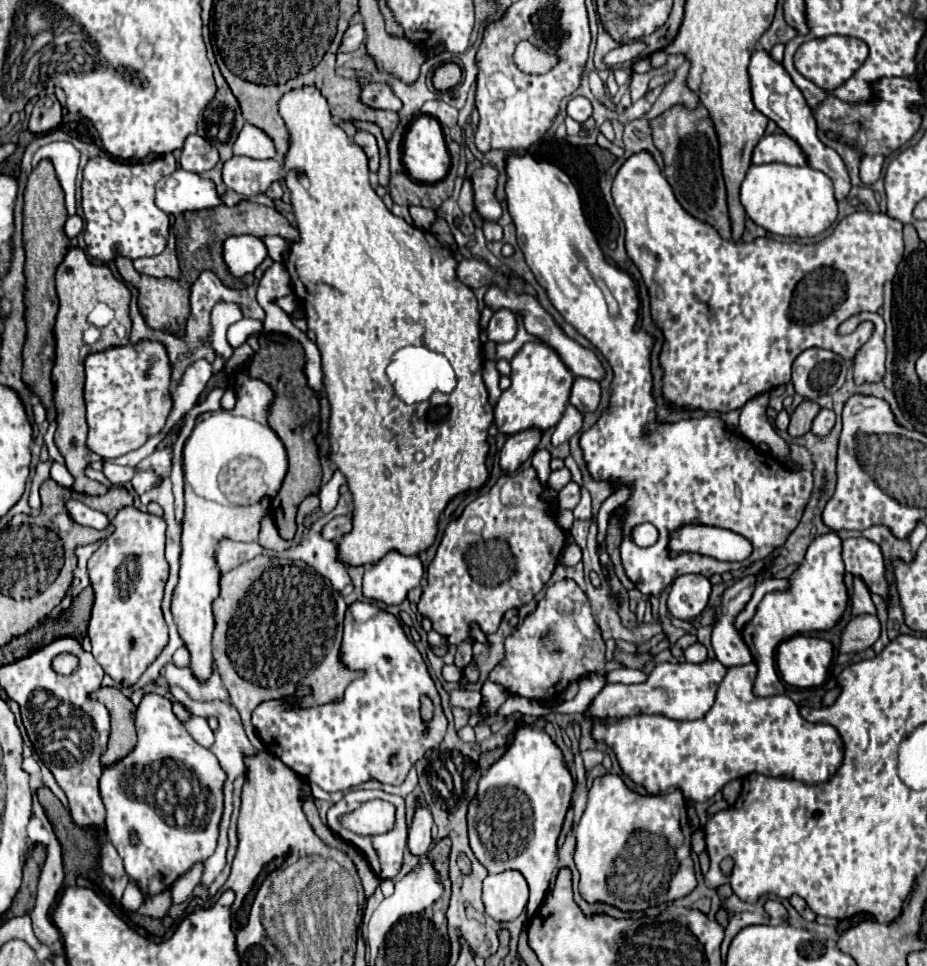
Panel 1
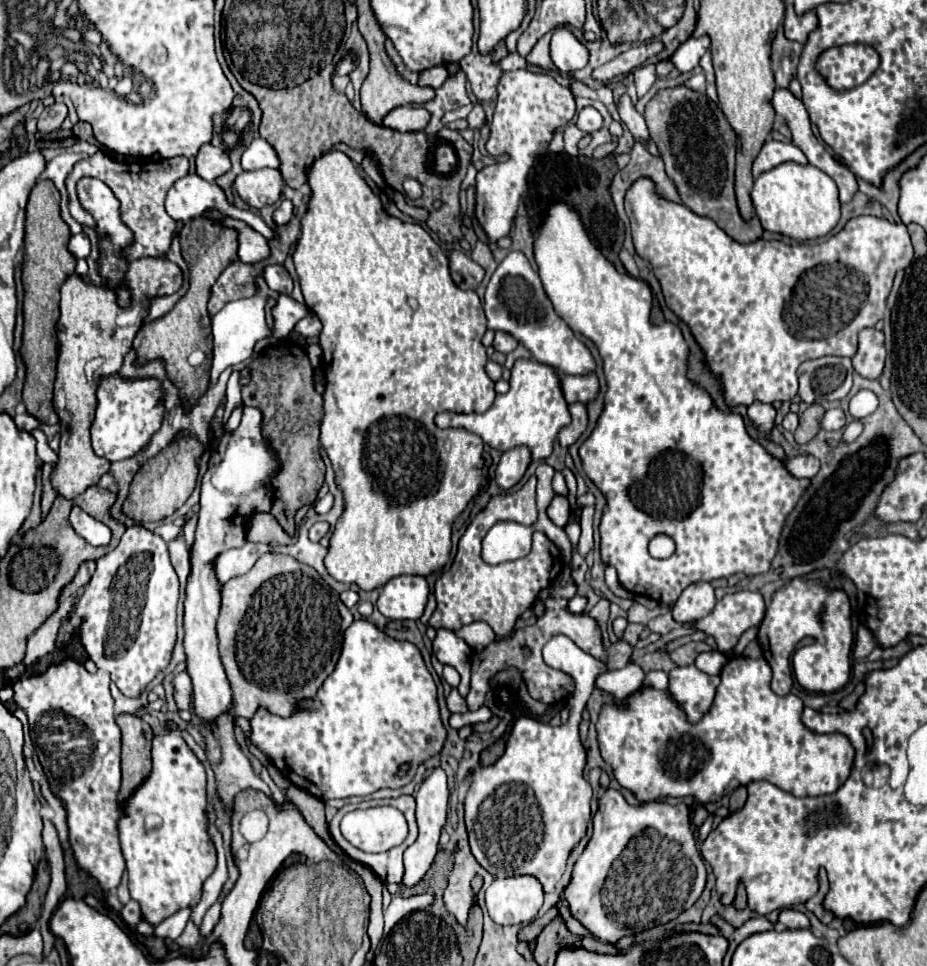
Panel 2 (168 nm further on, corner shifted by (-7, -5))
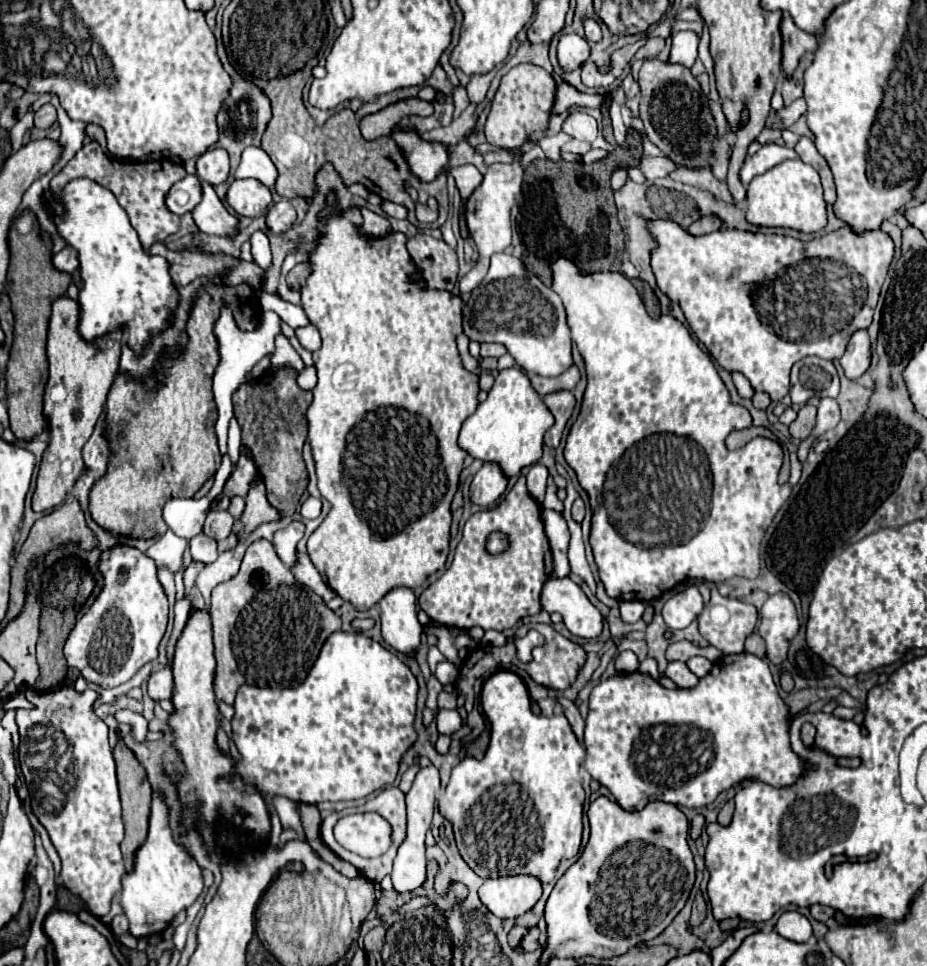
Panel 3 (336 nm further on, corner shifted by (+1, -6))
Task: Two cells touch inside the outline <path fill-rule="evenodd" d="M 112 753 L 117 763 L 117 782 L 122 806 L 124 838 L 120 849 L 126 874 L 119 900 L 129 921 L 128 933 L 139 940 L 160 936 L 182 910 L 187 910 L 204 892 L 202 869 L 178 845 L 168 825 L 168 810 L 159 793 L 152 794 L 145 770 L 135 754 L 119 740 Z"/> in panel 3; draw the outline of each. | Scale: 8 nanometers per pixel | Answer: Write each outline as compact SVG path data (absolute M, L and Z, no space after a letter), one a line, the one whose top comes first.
M121 740L116 743L112 753L114 761L117 763L116 779L118 791L120 792L122 820L124 824L124 838L120 843L120 849L124 857L126 873L131 873L134 869L135 852L138 852L139 847L143 846L143 843L147 839L152 805L152 789L141 763L139 763L135 754Z
M159 793L152 794L147 839L135 852L134 869L124 874L119 900L129 921L128 933L139 940L160 936L182 910L187 910L204 892L202 869L178 845L168 825L168 810Z

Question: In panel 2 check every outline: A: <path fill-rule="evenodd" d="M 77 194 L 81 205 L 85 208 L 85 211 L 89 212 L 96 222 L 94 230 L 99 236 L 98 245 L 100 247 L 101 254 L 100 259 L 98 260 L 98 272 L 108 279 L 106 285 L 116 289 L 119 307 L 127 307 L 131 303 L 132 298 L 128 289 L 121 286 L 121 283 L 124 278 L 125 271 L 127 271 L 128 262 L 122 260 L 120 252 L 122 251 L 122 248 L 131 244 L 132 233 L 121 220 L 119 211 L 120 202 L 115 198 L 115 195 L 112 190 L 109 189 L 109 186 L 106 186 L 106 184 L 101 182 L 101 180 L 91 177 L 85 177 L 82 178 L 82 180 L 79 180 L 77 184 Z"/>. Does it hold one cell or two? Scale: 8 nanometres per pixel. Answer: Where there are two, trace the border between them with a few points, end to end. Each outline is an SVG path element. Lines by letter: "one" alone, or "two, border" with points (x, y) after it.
A: one

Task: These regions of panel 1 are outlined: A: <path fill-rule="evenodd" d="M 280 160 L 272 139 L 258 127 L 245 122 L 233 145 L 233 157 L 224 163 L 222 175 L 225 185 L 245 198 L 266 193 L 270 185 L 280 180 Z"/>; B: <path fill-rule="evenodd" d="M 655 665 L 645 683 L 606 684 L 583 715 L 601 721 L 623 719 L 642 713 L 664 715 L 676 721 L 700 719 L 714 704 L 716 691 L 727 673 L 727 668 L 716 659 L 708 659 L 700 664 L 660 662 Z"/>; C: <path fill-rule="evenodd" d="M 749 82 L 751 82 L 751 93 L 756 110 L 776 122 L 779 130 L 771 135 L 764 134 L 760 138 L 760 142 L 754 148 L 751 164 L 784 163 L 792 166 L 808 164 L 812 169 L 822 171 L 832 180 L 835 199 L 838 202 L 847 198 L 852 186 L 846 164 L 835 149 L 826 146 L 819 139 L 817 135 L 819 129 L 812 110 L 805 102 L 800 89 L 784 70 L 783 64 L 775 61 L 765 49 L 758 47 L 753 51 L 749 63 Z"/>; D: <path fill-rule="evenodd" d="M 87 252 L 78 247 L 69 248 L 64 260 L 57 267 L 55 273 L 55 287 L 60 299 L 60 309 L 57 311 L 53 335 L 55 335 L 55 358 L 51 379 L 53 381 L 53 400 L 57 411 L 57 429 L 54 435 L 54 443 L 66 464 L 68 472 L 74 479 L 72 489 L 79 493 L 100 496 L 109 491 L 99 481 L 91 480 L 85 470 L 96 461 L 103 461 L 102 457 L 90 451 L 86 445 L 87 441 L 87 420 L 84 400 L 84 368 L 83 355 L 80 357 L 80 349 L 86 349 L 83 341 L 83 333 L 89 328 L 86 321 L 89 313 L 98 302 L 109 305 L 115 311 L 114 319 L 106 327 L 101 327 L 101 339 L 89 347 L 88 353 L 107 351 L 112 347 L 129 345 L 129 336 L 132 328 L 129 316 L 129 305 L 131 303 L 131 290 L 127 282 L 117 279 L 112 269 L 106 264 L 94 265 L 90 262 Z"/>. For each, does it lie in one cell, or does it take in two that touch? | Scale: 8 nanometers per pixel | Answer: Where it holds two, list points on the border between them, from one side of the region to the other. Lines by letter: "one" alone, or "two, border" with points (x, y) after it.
A: two, border (233, 156), (243, 155), (252, 158), (277, 159)
B: one
C: two, border (779, 131), (781, 130), (786, 133), (800, 147), (807, 163)
D: one

